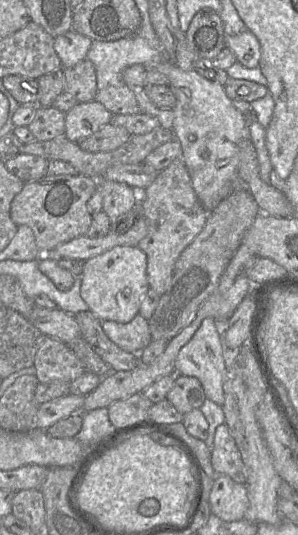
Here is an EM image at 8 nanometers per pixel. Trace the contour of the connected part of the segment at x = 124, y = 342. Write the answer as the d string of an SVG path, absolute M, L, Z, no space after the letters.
M139 313L128 323L101 322L106 336L124 351L139 354L152 341L148 321Z

